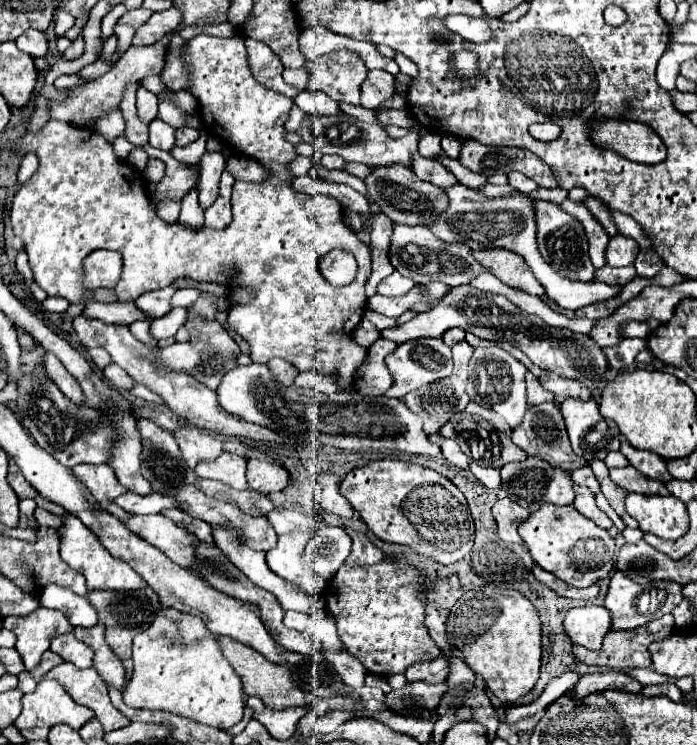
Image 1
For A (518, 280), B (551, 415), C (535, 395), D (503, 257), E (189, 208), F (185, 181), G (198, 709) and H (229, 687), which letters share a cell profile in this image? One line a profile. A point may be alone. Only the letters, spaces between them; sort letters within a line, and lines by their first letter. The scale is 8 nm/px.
A D
B
C
E
F
G H

